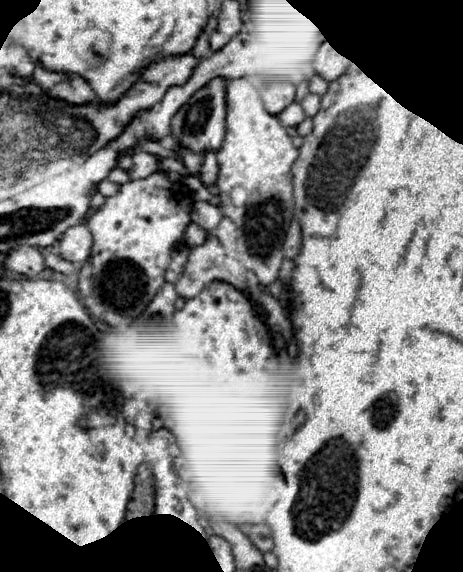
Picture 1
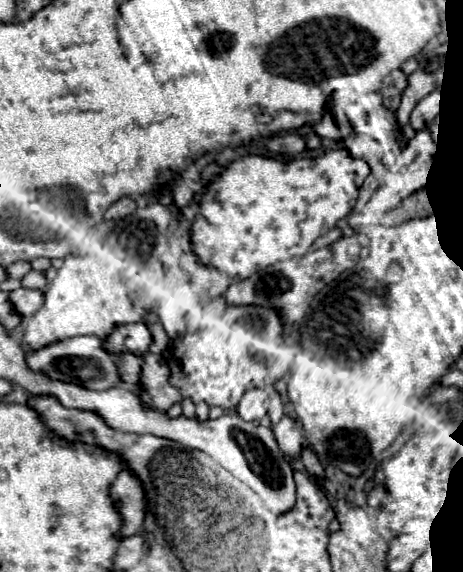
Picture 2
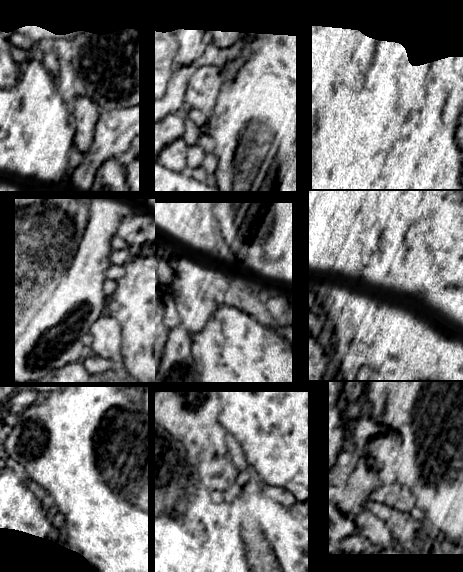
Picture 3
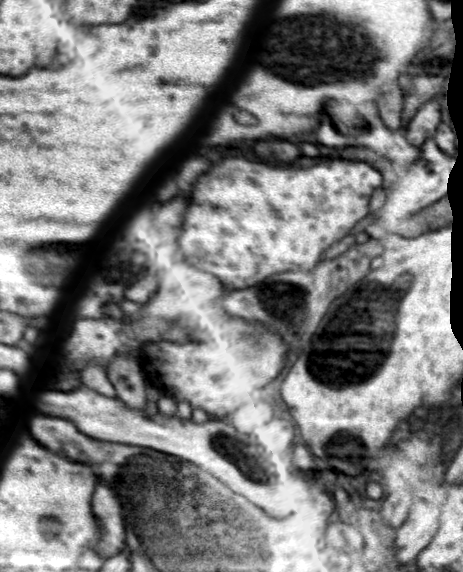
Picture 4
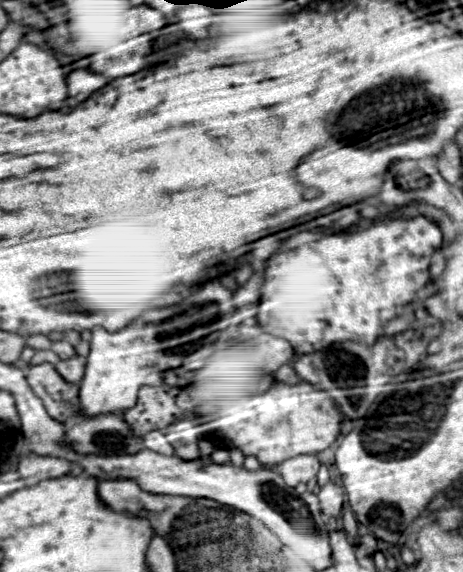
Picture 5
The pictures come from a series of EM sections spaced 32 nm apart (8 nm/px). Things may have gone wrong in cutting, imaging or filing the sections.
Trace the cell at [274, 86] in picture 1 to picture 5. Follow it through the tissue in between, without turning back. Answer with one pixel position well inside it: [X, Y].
[73, 371]

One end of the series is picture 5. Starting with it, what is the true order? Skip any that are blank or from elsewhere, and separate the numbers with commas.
5, 4, 3, 2, 1

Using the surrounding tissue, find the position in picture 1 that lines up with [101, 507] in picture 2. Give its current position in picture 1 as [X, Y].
[71, 59]

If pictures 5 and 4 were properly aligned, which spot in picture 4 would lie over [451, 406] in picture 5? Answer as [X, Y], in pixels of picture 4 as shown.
[400, 322]

